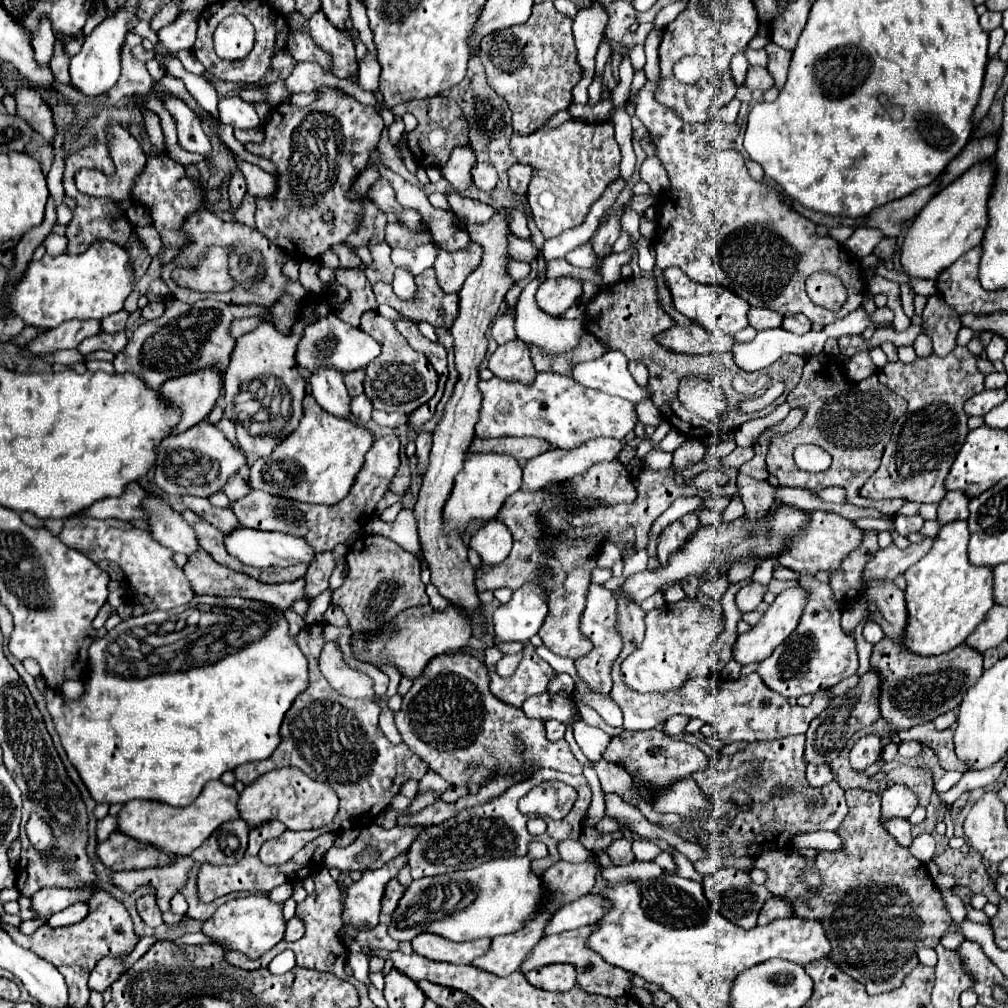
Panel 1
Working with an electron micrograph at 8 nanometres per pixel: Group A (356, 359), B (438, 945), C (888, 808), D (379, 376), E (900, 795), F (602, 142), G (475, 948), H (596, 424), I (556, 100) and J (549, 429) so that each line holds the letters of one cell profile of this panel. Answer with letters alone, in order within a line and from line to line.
A
B G
C E
D
F
H J
I

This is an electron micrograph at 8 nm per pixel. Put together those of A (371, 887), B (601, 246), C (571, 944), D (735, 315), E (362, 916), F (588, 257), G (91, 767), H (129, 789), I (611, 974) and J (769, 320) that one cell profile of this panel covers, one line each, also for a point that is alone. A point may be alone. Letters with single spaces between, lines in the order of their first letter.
A E
B
C I
D
F
G H
J

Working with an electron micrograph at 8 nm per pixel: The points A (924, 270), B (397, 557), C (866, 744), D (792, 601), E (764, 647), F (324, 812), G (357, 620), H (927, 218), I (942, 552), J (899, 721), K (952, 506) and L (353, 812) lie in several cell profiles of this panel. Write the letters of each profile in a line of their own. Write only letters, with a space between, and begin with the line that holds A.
A H
B G
C
D E
F
I
J
K
L

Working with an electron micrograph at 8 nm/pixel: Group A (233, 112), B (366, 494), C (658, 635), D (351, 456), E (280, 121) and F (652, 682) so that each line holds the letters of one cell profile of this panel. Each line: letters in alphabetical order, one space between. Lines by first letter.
A
B
C F
D
E

